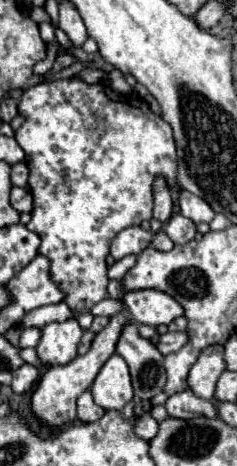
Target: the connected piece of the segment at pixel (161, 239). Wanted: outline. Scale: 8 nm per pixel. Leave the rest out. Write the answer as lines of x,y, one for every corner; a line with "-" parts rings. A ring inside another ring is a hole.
158,231
158,233
154,235
154,239
152,239
152,247
160,249
160,251
170,251
170,249
174,247
174,243
170,241
170,237
168,237
164,231

